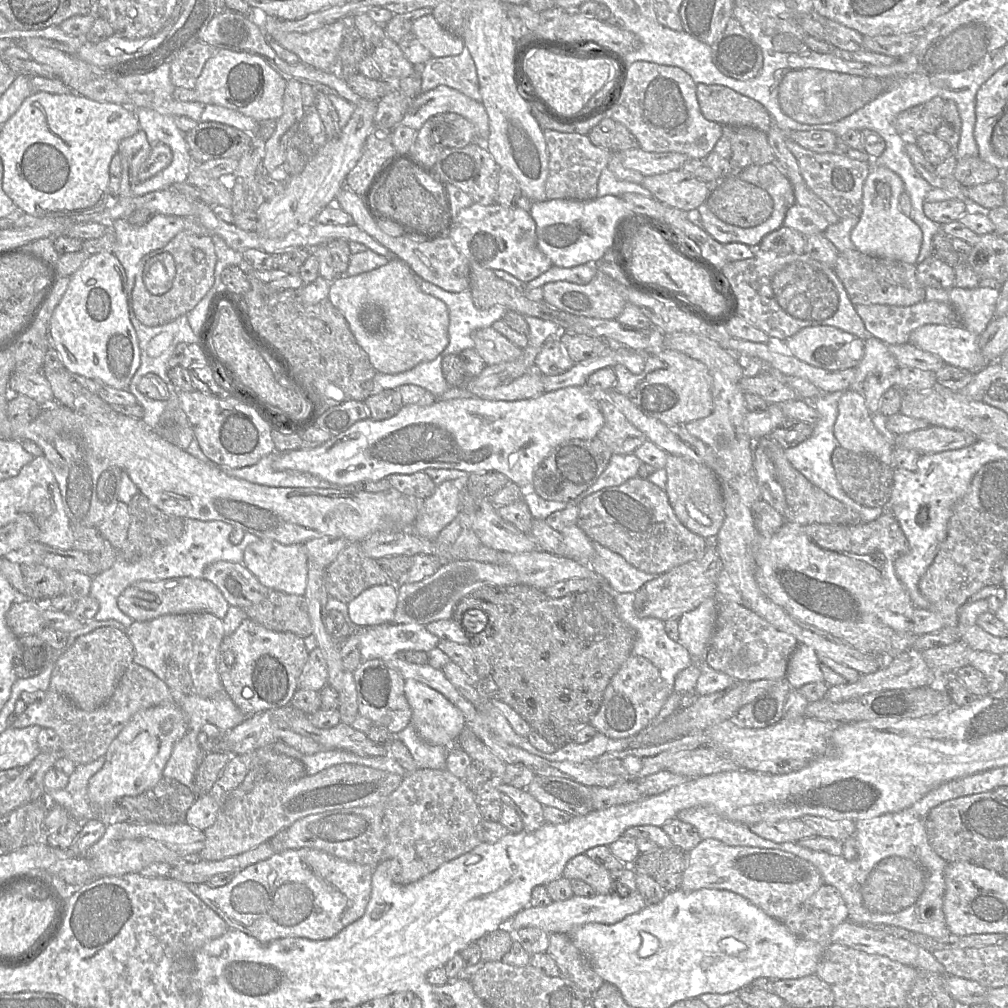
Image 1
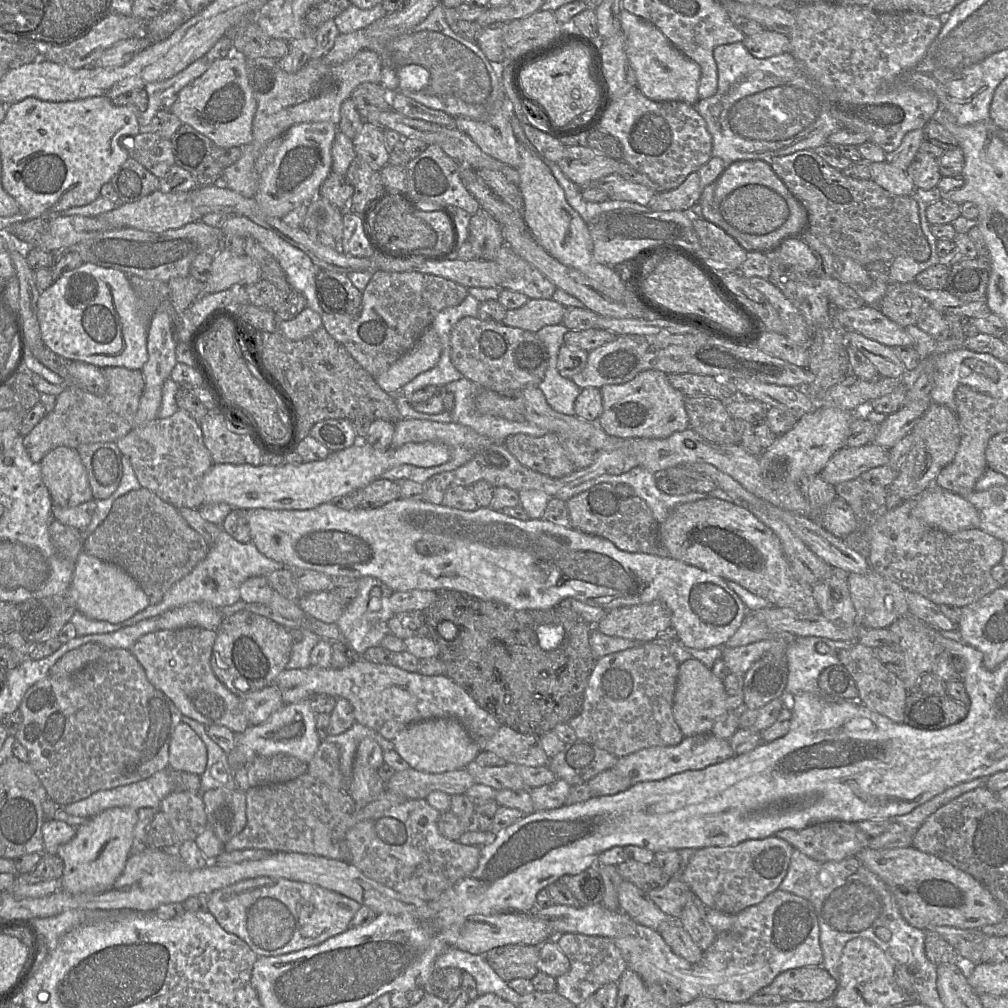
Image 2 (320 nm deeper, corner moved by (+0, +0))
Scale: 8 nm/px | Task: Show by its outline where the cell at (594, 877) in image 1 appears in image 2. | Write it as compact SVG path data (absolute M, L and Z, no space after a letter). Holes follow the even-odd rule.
M623 880L618 888L619 907L627 915L629 915L636 923L657 930L659 925L668 918L675 918L662 912L646 895L631 882Z

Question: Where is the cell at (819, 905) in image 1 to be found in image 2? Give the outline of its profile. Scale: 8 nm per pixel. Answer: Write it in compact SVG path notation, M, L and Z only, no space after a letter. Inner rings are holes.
M776 890L759 904L733 915L732 927L717 934L715 941L704 951L698 963L690 963L675 954L656 930L638 924L633 919L630 919L628 924L621 925L620 937L612 939L620 950L627 969L640 976L653 998L654 994L658 997L668 997L673 1005L681 1006L702 997L731 1003L747 1002L776 976L789 969L821 966L823 953L819 934L819 924L812 904L795 894Z

